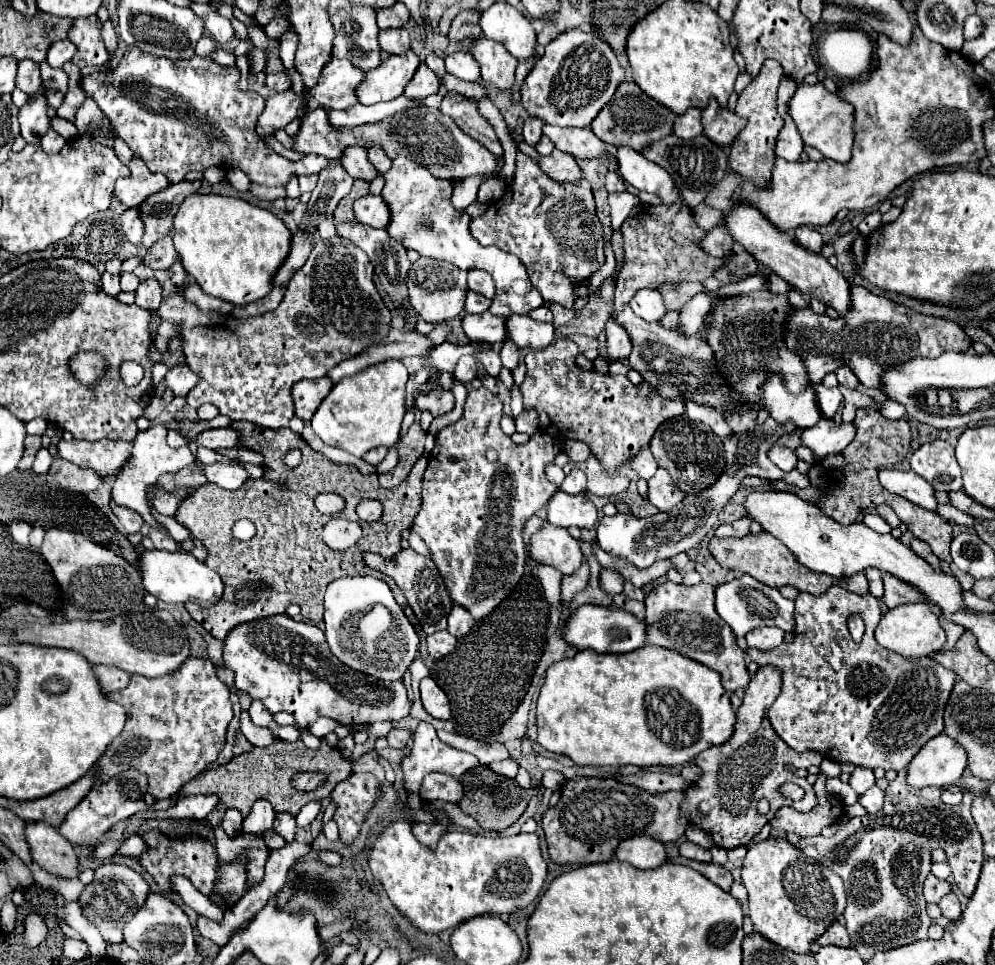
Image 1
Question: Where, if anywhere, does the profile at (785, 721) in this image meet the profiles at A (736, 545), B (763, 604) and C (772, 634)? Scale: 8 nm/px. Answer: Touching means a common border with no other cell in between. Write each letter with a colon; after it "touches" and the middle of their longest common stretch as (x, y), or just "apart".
A: touches (830, 586)
B: touches (793, 616)
C: touches (766, 649)

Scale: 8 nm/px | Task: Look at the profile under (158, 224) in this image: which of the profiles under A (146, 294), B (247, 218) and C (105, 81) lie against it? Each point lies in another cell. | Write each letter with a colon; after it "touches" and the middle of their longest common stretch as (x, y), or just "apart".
A: apart
B: touches (178, 209)
C: touches (175, 183)

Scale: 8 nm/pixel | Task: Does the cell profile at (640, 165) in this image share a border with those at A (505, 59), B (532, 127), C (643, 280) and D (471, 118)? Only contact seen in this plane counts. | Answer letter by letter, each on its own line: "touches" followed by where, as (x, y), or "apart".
A: apart
B: apart
C: touches (671, 204)
D: apart

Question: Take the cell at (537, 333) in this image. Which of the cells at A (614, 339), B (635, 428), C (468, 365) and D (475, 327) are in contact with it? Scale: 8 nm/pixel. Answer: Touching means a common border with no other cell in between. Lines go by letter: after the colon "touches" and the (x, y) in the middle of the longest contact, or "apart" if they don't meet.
A: apart
B: touches (543, 348)
C: apart
D: touches (505, 328)

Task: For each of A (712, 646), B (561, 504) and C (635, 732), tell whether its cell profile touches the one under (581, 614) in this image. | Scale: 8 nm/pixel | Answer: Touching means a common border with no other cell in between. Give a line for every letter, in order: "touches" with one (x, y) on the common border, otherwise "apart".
A: touches (645, 631)
B: apart
C: touches (611, 652)

